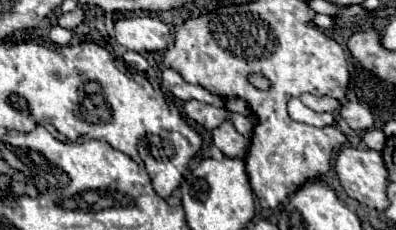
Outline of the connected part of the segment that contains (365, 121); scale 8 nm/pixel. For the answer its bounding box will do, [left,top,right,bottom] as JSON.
[340,102,374,132]

